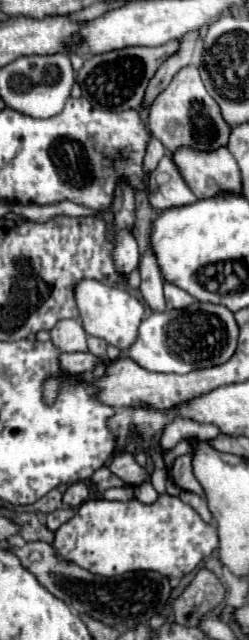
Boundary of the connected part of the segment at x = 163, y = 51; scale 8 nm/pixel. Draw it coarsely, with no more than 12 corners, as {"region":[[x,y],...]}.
{"region":[[180,40],[90,56],[78,70],[94,108],[140,108]]}

